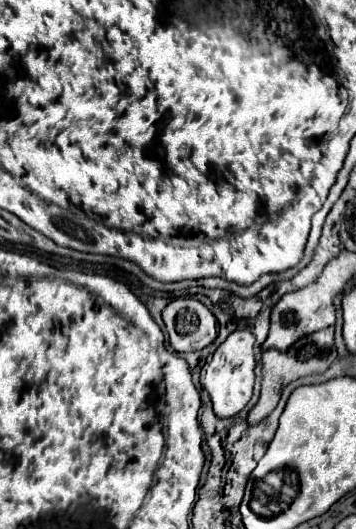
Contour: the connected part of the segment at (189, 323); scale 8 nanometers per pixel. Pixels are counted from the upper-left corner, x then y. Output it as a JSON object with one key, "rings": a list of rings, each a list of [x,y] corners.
{"rings":[[[173,299],[163,311],[163,321],[175,351],[201,351],[217,339],[217,319],[197,299]]]}

